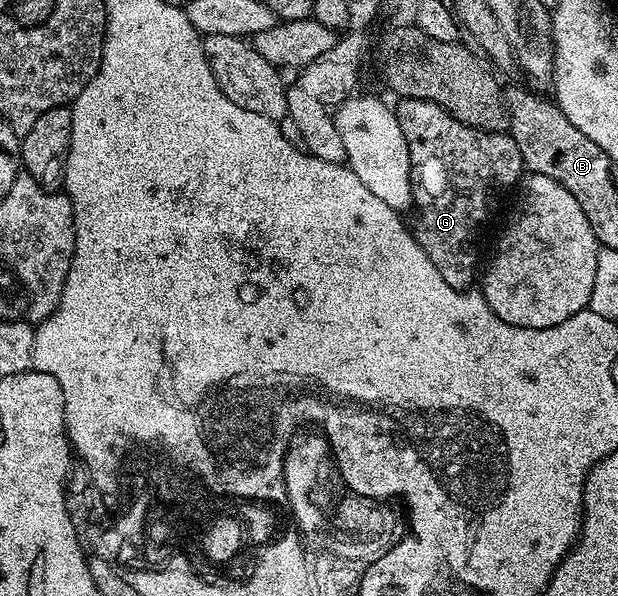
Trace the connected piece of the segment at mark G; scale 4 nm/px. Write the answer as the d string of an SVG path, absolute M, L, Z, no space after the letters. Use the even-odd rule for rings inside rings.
M407 98L399 101L400 105L395 105L394 111L398 118L398 126L402 126L402 134L406 134L406 146L410 150L410 166L412 167L412 202L414 205L414 213L416 212L416 228L414 224L414 235L416 240L422 246L422 250L426 250L426 254L430 258L430 262L434 262L434 266L438 266L438 274L442 274L442 278L446 278L446 282L450 282L450 286L464 290L469 287L468 284L472 279L477 279L478 268L476 272L476 263L480 260L480 231L488 224L488 219L492 216L492 207L496 204L496 199L503 192L508 192L517 187L521 183L522 177L525 175L524 159L518 150L518 146L514 142L514 138L507 132L487 132L481 128L474 126L466 126L462 122L458 122L458 118L454 118L440 104L432 104L429 100L410 100Z

